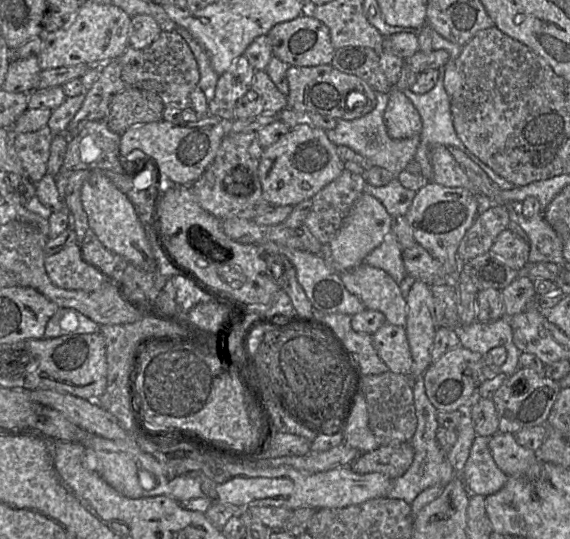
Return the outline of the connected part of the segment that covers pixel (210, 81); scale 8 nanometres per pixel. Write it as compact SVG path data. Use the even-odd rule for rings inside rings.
M178 27L175 31L184 38L195 56L200 73L198 88L204 92L208 101L212 100L219 75L214 71L207 51L185 28Z

